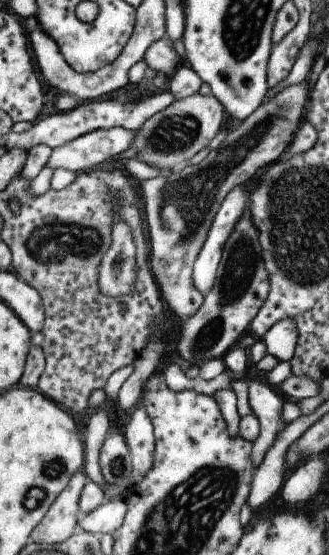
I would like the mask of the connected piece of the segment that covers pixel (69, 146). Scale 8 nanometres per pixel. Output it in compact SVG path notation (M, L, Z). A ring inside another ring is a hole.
M112 127L108 131L98 129L56 147L44 167L68 169L76 175L88 173L92 169L100 169L102 161L130 149L132 139L134 133L124 127Z

